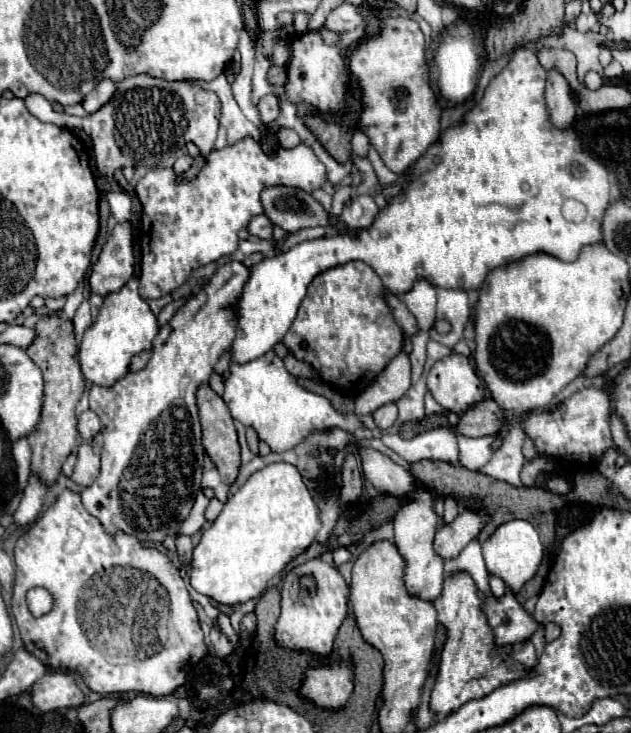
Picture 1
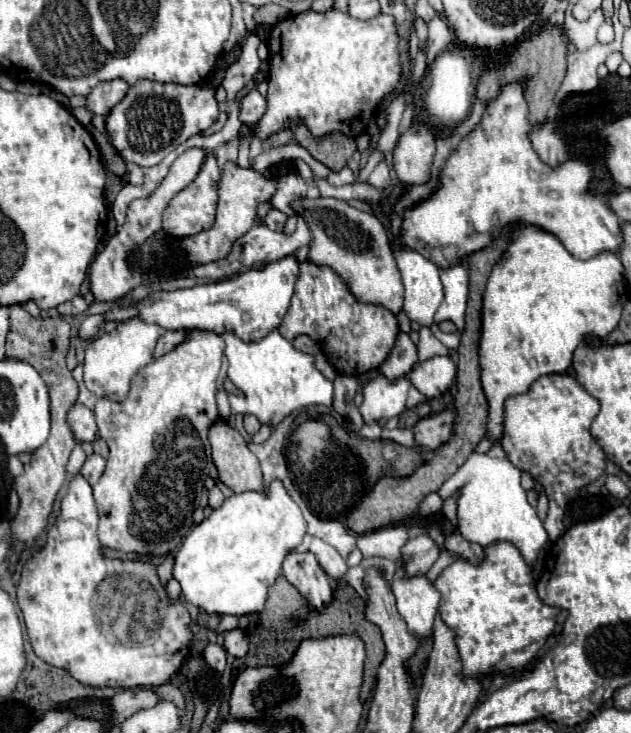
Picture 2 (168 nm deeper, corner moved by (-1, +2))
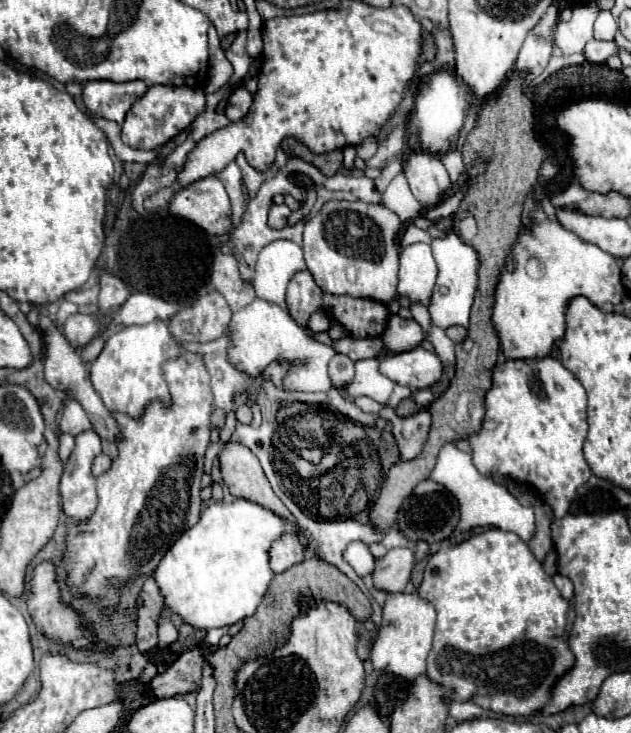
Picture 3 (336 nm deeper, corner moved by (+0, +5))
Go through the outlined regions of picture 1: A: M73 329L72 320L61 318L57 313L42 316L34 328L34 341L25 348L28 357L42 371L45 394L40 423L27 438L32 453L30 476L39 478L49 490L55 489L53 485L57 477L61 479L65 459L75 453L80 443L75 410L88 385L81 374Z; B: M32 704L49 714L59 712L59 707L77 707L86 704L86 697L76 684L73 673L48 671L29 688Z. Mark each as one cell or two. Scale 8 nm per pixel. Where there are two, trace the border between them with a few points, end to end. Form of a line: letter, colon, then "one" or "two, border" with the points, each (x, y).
A: one
B: one

